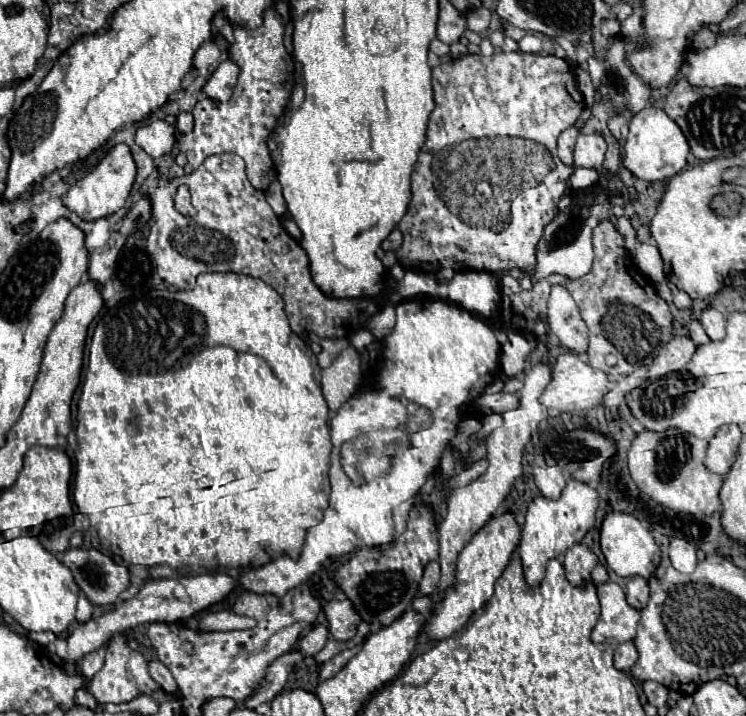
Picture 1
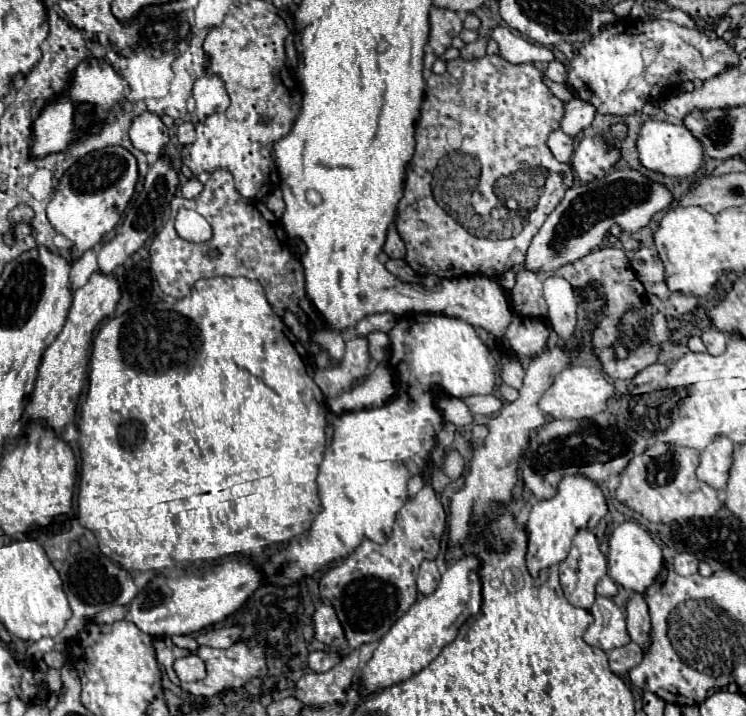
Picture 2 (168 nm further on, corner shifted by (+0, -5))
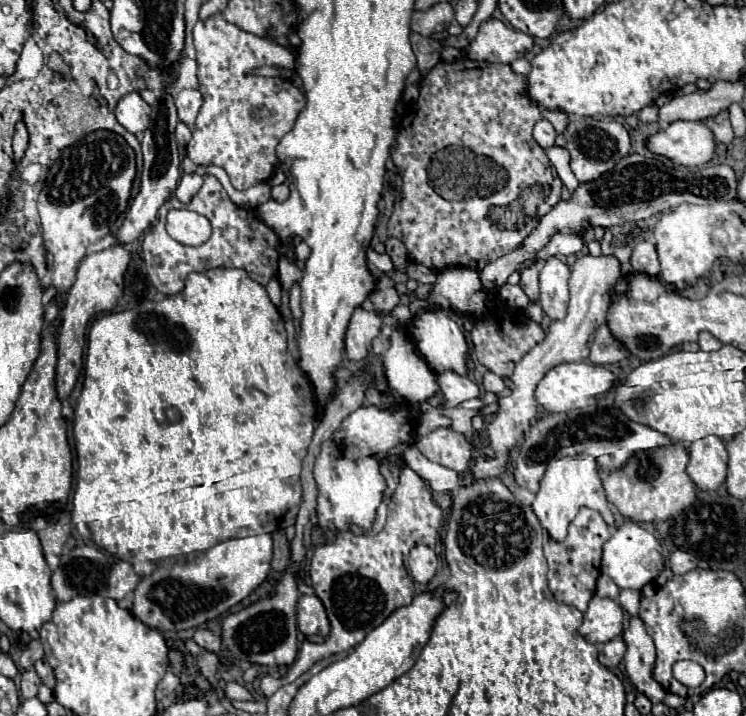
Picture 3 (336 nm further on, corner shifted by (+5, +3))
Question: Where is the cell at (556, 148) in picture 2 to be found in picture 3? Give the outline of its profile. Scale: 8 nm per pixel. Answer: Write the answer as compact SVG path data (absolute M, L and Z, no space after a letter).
M542 118L540 122L536 122L536 126L534 126L534 140L536 140L542 148L554 146L556 130L554 130L554 126L552 126L546 118Z

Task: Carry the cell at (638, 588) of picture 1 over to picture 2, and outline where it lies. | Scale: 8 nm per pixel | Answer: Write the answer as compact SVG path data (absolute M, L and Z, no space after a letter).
M635 592L627 600L627 632L633 642L637 642L641 648L649 646L649 634L651 634L651 624L649 624L649 608L645 602L645 596Z

